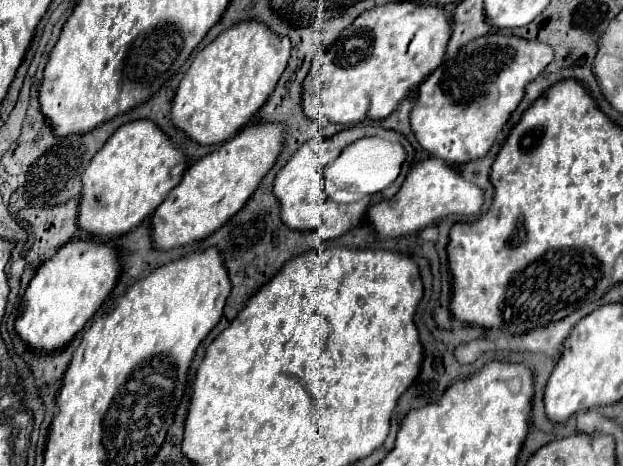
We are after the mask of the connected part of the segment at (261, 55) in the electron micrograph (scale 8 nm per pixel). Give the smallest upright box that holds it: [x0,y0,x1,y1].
[172,21,290,145]

